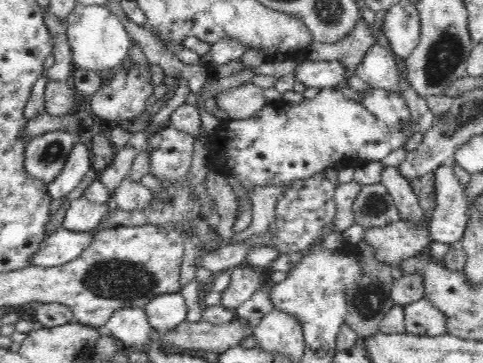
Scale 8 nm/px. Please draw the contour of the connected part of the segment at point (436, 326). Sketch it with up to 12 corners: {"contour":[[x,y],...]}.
{"contour":[[425,298],[405,304],[407,334],[446,334],[446,317]]}

